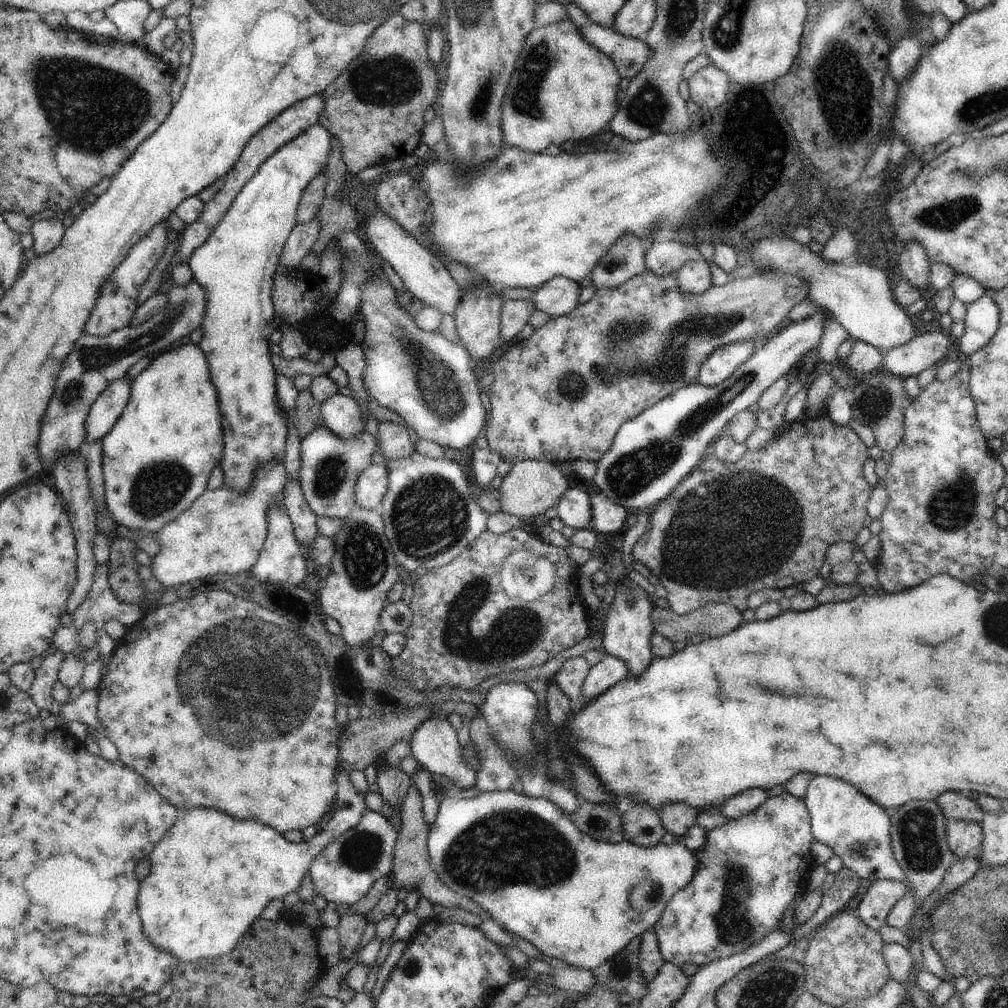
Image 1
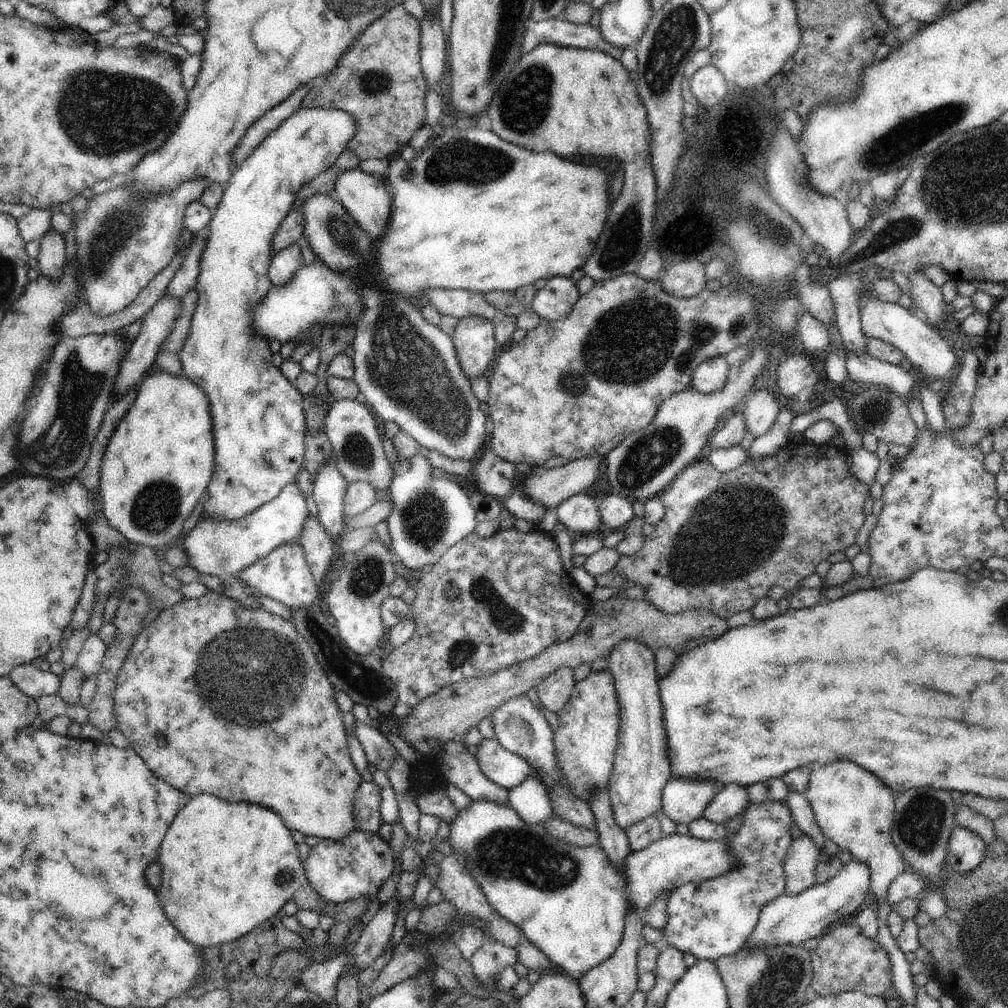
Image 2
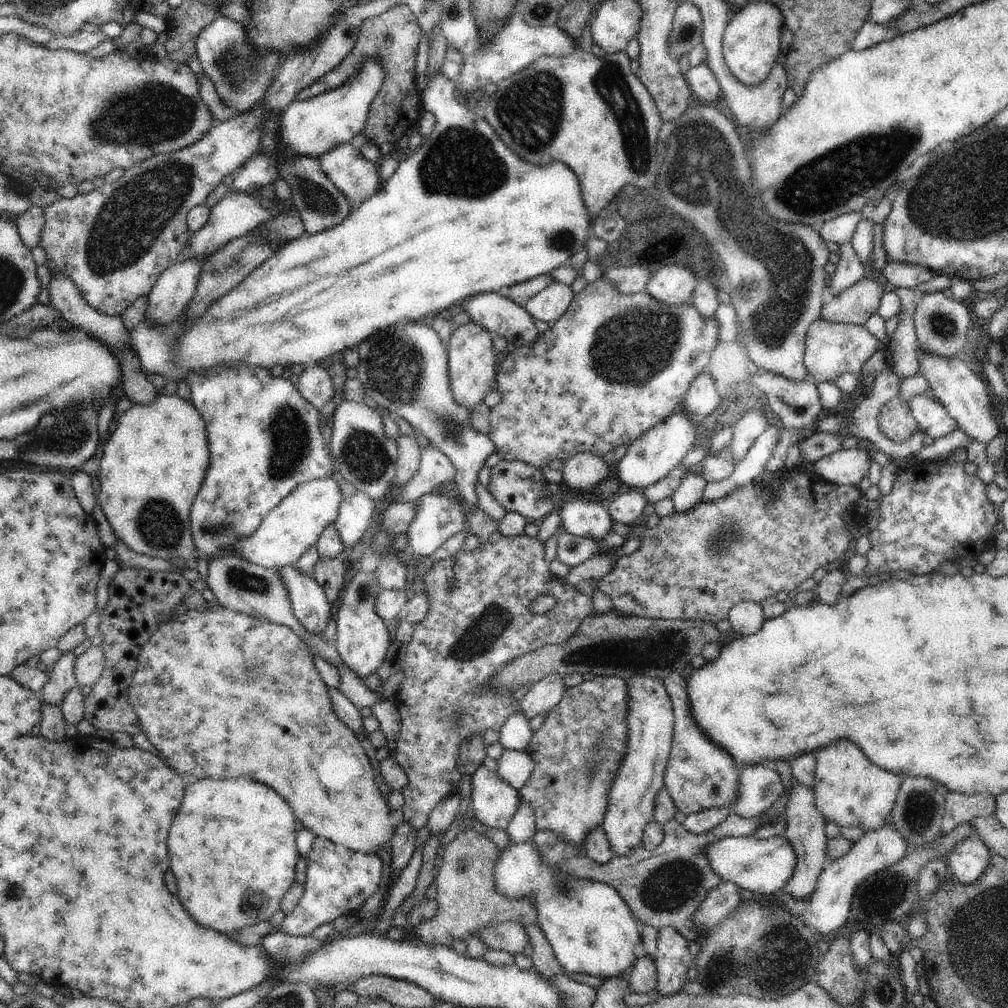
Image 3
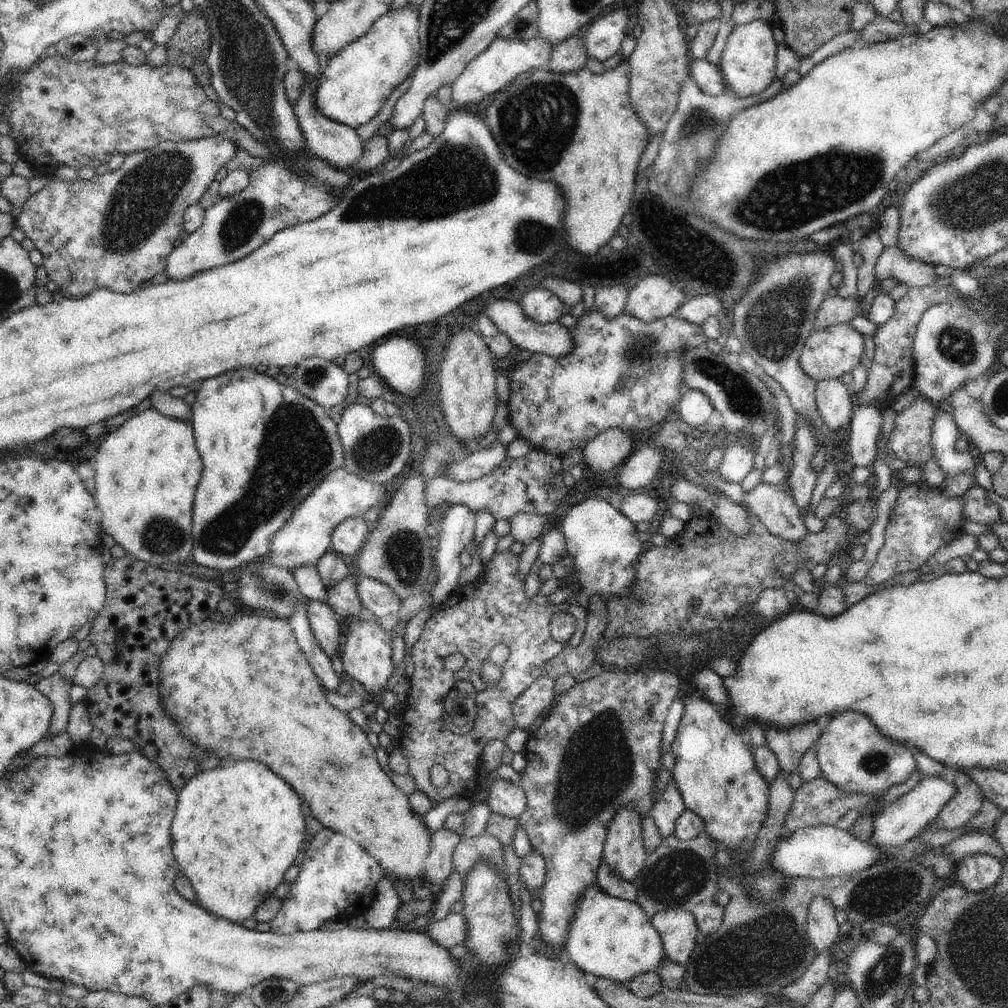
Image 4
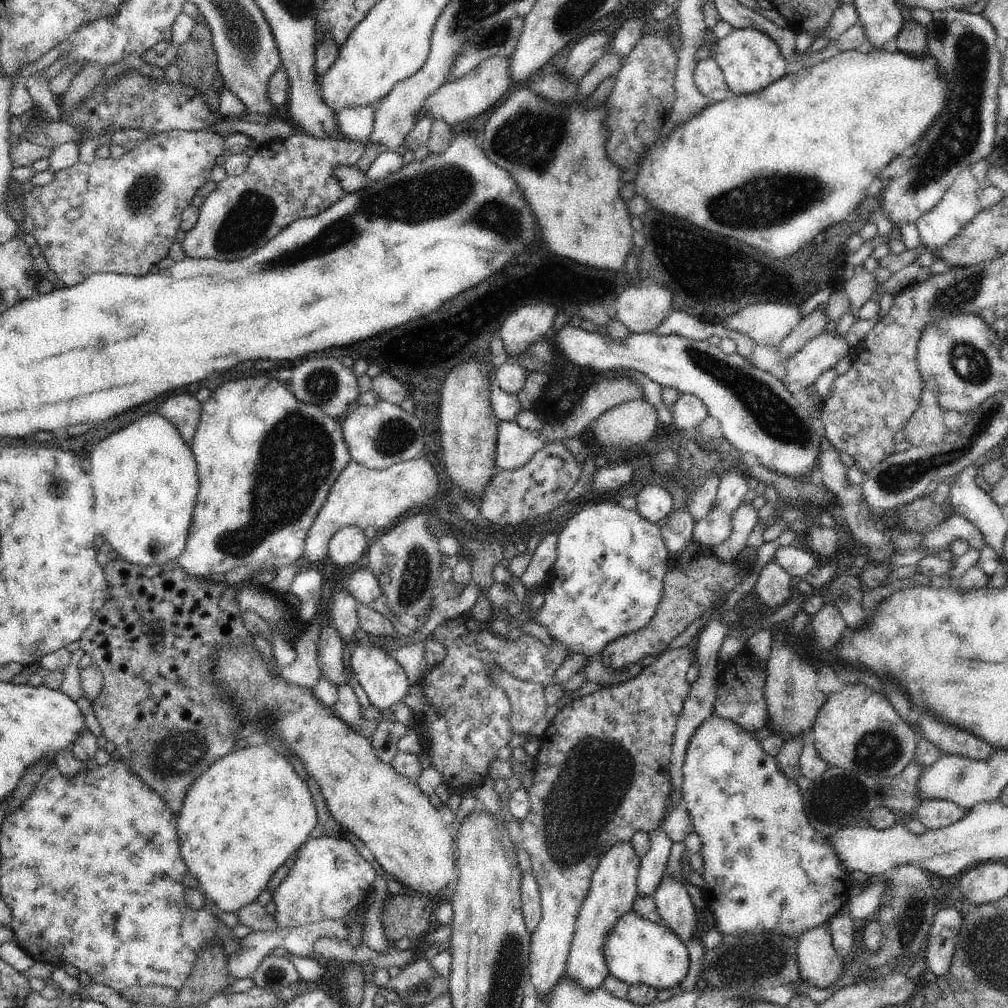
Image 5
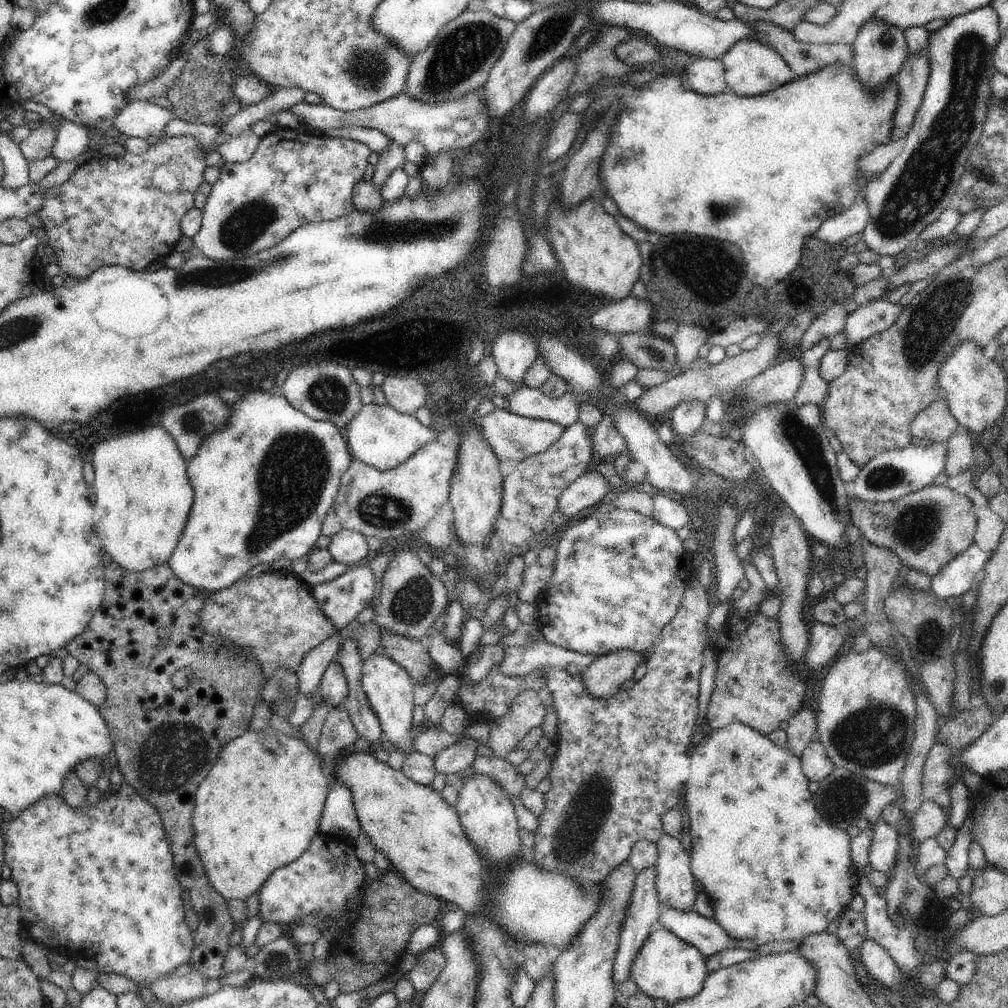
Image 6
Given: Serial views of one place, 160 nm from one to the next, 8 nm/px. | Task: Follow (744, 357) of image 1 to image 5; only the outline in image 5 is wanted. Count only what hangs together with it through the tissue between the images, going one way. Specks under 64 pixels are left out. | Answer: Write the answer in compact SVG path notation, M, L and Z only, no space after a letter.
M686 393L675 402L672 423L680 432L693 432L707 416L709 410L704 402Z

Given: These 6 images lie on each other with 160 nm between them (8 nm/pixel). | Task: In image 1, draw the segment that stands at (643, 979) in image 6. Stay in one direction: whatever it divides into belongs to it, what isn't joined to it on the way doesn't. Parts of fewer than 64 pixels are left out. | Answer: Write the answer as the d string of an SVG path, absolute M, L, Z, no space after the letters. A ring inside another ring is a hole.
M513 789L465 794L454 799L444 798L444 800L440 800L437 817L429 828L427 849L429 850L432 867L436 871L439 881L457 895L466 896L466 898L476 902L502 930L528 940L543 954L560 958L560 960L564 960L580 969L590 970L612 958L612 955L624 950L624 947L628 946L628 943L636 937L641 937L645 932L654 930L655 924L663 915L670 899L692 880L692 875L697 867L697 858L694 856L694 851L689 851L680 840L676 840L672 845L665 845L660 842L652 848L641 847L626 840L619 843L599 841L592 838L592 835L584 834L584 831L581 831L571 819L571 815L565 813L565 810L562 810L548 797L528 796ZM636 890L641 890L642 908L640 910L636 910L630 904L630 897L633 897Z

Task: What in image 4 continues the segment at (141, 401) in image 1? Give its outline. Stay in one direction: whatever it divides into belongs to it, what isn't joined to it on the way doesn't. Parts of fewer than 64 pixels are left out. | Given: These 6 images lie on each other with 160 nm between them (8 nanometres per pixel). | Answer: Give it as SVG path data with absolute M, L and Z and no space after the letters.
M144 410L134 414L102 442L96 454L96 462L92 463L95 467L95 491L94 496L90 494L90 498L96 501L102 514L104 534L112 536L116 544L126 550L126 554L134 555L148 564L157 567L164 562L190 565L193 500L203 471L202 458L194 444L192 424L167 417L156 410Z

